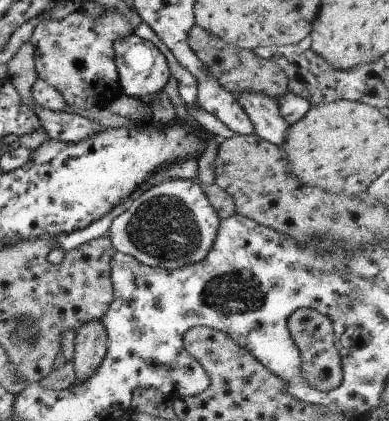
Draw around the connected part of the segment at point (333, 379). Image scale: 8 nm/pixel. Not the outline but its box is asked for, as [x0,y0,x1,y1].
[287,308,342,392]

